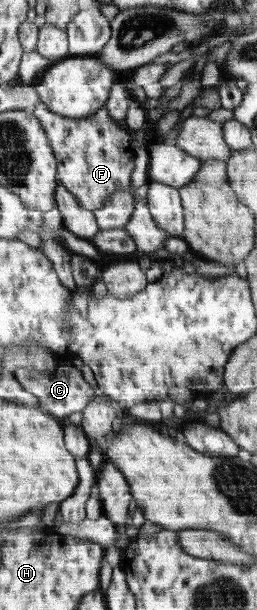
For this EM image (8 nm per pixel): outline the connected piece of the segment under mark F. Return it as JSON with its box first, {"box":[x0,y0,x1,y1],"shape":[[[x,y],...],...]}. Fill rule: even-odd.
{"box":[33,101,139,213],"shape":[[[40,101],[33,113],[42,122],[42,128],[45,128],[46,134],[50,138],[50,144],[53,145],[54,154],[56,154],[59,162],[58,175],[62,184],[77,197],[84,208],[95,213],[116,192],[125,192],[126,190],[128,193],[132,192],[132,176],[139,150],[132,146],[132,137],[128,134],[129,129],[126,126],[125,120],[114,122],[110,112],[108,112],[107,105],[102,107],[96,115],[89,116],[88,118],[66,118],[66,116],[60,116],[60,114],[52,112],[47,104]]]}

